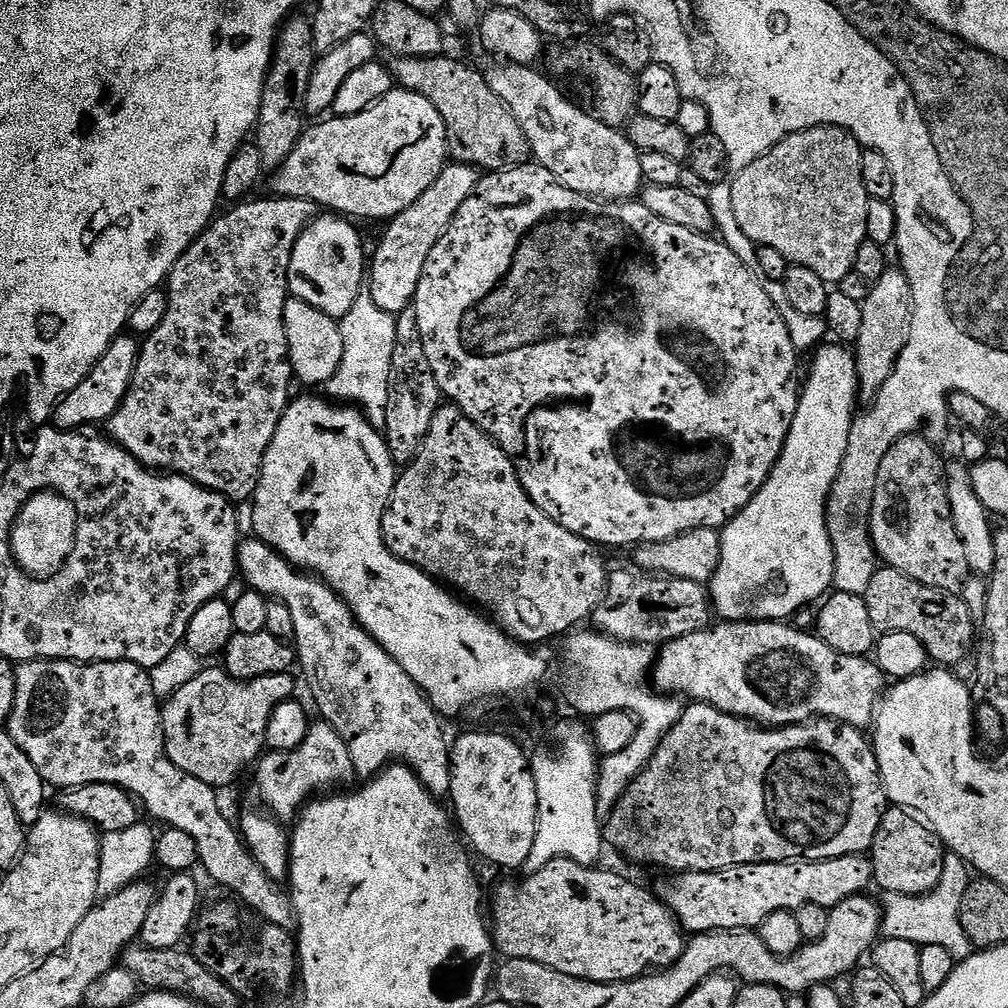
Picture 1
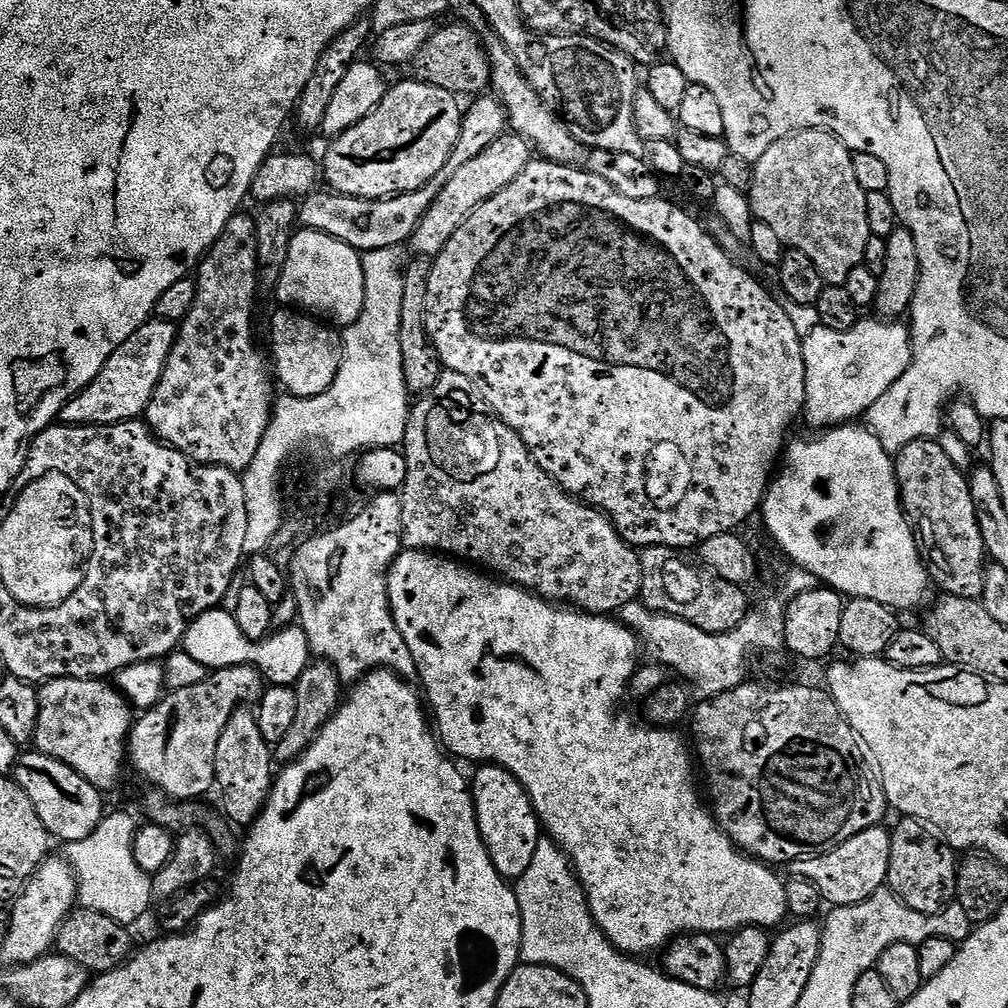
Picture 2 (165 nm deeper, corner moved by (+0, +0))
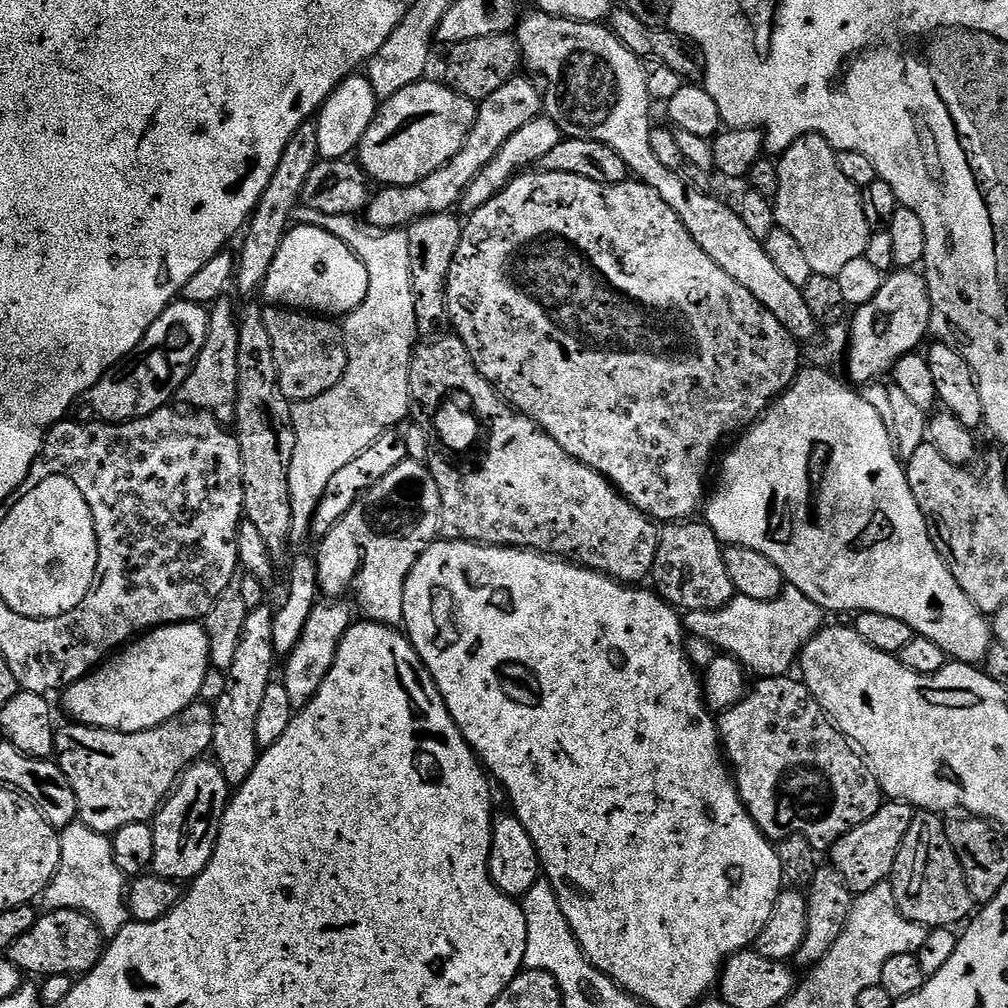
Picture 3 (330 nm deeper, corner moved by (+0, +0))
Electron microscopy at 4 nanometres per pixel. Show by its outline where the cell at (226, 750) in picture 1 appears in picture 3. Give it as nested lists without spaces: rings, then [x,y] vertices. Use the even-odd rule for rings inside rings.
[[[197,702],[191,704],[186,710],[182,710],[182,714],[178,714],[174,718],[167,720],[165,724],[160,724],[157,728],[150,730],[142,730],[141,732],[112,732],[108,728],[90,728],[86,724],[78,724],[68,722],[68,725],[57,727],[56,729],[56,750],[54,759],[60,765],[62,774],[66,774],[66,778],[70,778],[70,786],[74,786],[74,798],[78,798],[78,817],[79,823],[85,824],[90,830],[111,834],[116,832],[122,826],[130,826],[134,822],[148,822],[155,817],[160,811],[160,805],[172,795],[179,779],[187,772],[190,765],[196,763],[211,749],[212,739],[214,738],[214,708],[211,703]]]

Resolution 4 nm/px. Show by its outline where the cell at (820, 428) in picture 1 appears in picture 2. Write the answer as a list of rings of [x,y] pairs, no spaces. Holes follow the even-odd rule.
[[[884,318],[871,319],[857,319],[856,325],[850,330],[826,330],[818,327],[810,330],[810,334],[803,337],[802,358],[806,362],[806,402],[804,403],[802,416],[805,421],[808,419],[816,427],[813,429],[827,430],[855,421],[857,419],[855,416],[863,417],[870,410],[870,406],[874,406],[874,402],[878,402],[878,398],[882,398],[882,394],[886,394],[886,390],[890,390],[890,386],[894,386],[894,382],[898,382],[898,378],[902,378],[902,374],[906,374],[906,370],[910,366],[910,358],[912,357],[912,333],[909,325],[904,322],[889,322]]]

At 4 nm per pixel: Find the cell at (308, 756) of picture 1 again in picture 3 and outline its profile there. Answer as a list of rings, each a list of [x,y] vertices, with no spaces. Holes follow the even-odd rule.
[[[332,598],[327,602],[317,603],[310,614],[310,618],[306,621],[305,630],[297,645],[283,661],[282,672],[284,668],[284,676],[282,676],[282,683],[290,694],[293,709],[305,708],[312,701],[314,694],[318,694],[322,682],[326,682],[326,674],[330,674],[330,670],[334,666],[340,640],[354,623],[353,605],[349,601],[348,605],[346,601],[347,599],[344,598]]]

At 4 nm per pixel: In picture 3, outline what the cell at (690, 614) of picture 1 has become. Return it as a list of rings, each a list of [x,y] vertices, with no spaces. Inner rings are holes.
[[[699,519],[687,522],[668,522],[660,528],[660,545],[654,558],[651,583],[656,583],[659,595],[669,604],[684,612],[717,612],[737,595],[736,587],[726,574],[724,548],[718,537],[712,533],[712,527]]]

